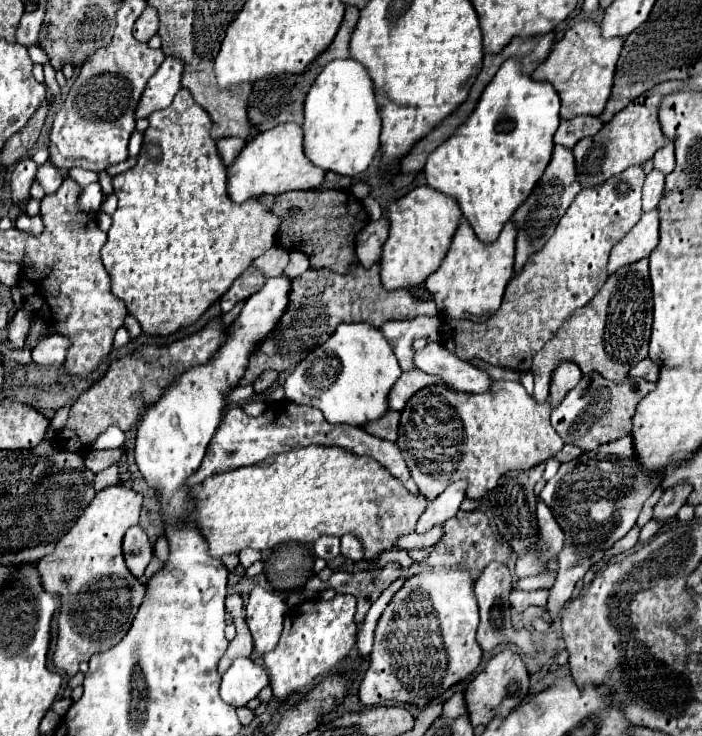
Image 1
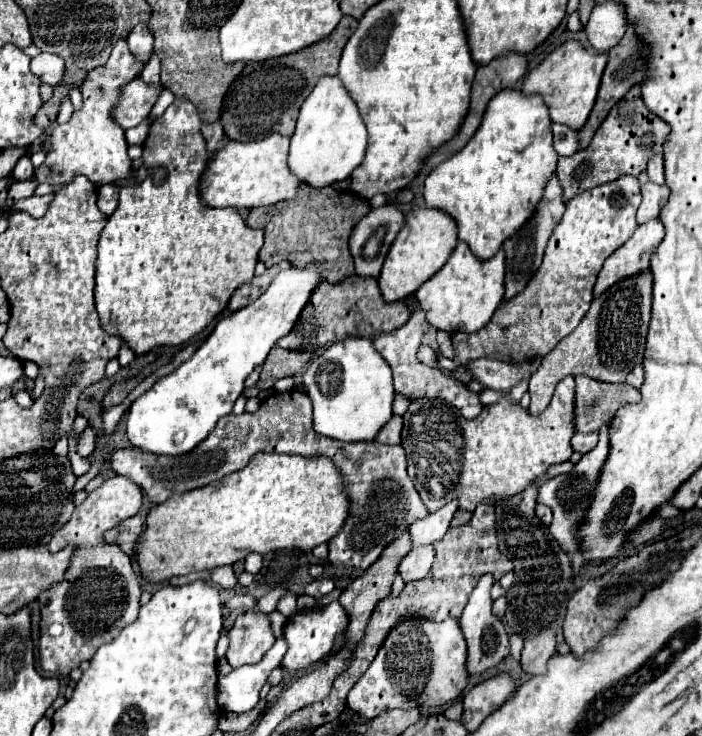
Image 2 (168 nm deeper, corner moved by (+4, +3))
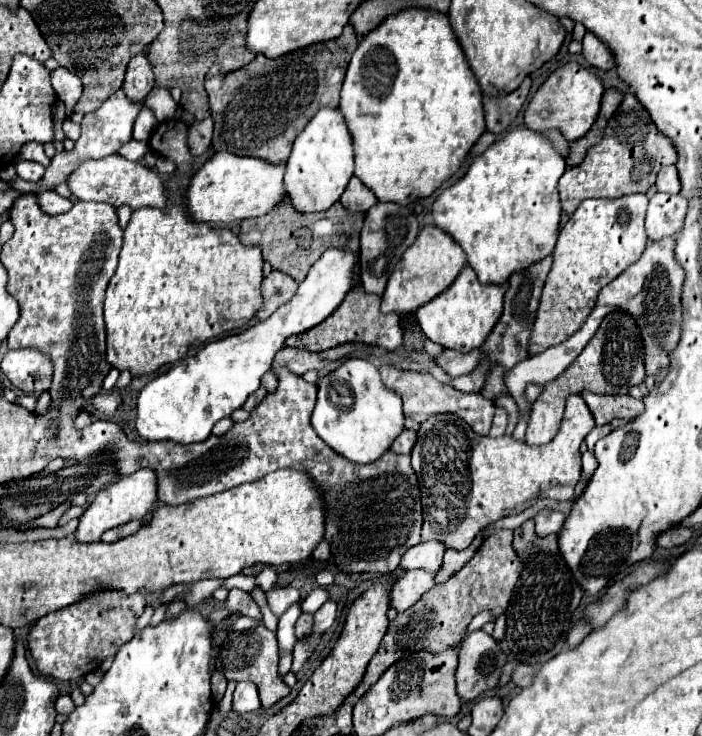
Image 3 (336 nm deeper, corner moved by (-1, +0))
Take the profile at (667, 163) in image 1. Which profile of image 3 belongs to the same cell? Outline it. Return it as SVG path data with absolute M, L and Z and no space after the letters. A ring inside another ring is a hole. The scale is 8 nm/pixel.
M667 165L657 175L657 189L663 193L679 193L679 177L675 165Z

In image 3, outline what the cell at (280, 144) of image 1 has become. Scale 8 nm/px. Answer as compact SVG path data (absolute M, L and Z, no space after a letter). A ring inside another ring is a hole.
M219 151L193 175L187 191L189 211L195 221L207 223L231 223L247 217L261 217L275 209L287 195L283 175L285 163L267 163L259 157L239 157Z

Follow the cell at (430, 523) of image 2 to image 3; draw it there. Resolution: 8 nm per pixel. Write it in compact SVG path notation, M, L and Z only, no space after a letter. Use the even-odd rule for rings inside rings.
M429 539L429 541L423 541L423 543L407 549L399 567L403 567L405 571L427 569L431 573L437 573L443 563L443 553L445 553L445 545Z

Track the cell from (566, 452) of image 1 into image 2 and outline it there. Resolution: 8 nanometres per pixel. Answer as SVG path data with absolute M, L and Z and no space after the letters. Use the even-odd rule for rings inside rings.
M590 432L590 434L574 434L572 436L572 448L574 452L580 452L580 454L586 454L590 452L598 442L598 434L596 432Z

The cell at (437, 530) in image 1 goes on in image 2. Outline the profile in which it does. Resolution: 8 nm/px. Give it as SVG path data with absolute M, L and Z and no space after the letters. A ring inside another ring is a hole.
M426 546L426 548L418 548L418 550L410 550L410 554L400 562L398 574L402 576L402 580L408 582L416 582L428 576L430 568L434 562L434 548Z

